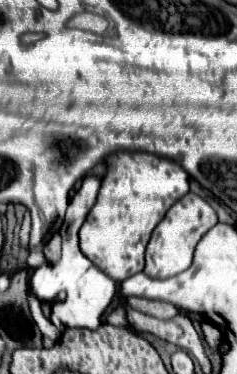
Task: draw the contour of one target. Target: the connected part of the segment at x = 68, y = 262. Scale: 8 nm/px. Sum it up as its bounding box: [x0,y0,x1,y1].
[30,176,117,330]

